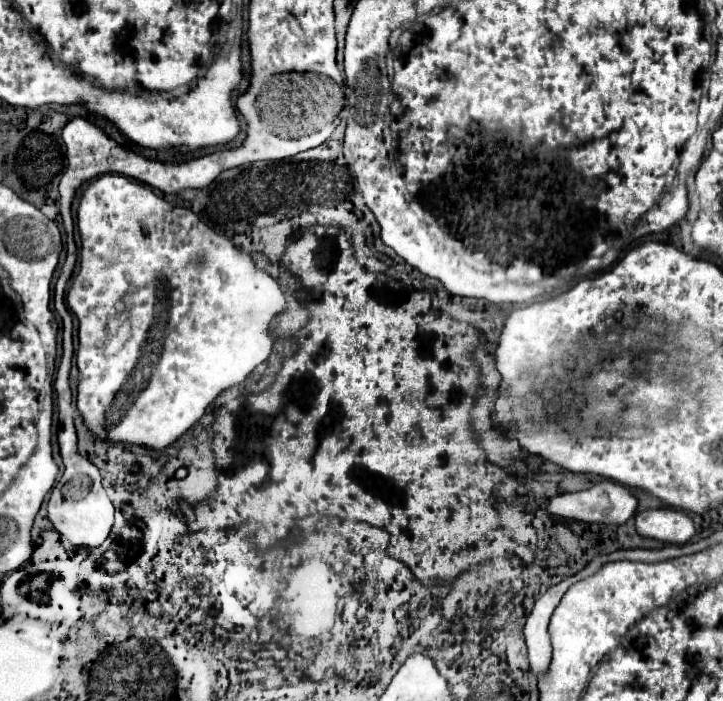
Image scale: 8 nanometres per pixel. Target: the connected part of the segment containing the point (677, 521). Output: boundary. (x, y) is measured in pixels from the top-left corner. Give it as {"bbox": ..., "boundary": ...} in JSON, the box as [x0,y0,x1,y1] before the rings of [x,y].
{"bbox":[635,509,695,545],"boundary":[[[647,509],[635,515],[635,529],[641,537],[669,545],[689,543],[695,535],[695,525],[685,511]]]}

